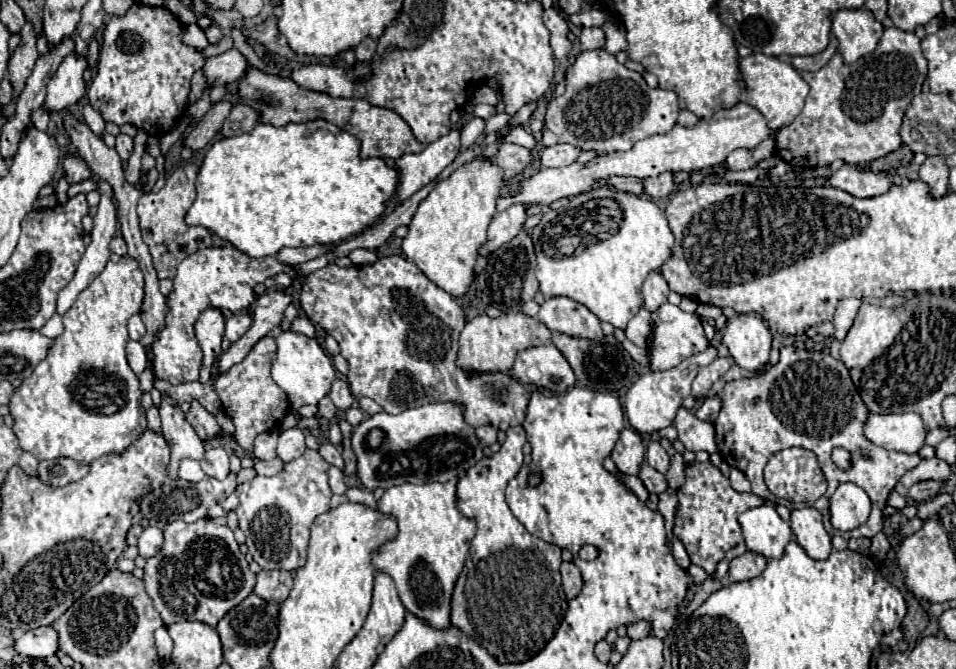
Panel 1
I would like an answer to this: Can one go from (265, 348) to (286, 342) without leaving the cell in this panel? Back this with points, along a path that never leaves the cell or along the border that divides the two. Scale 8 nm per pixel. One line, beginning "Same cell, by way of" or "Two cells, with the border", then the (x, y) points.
Two cells, with the border (274, 336), (277, 351), (276, 359), (274, 359), (271, 368), (271, 376), (275, 384), (287, 394), (290, 409)

